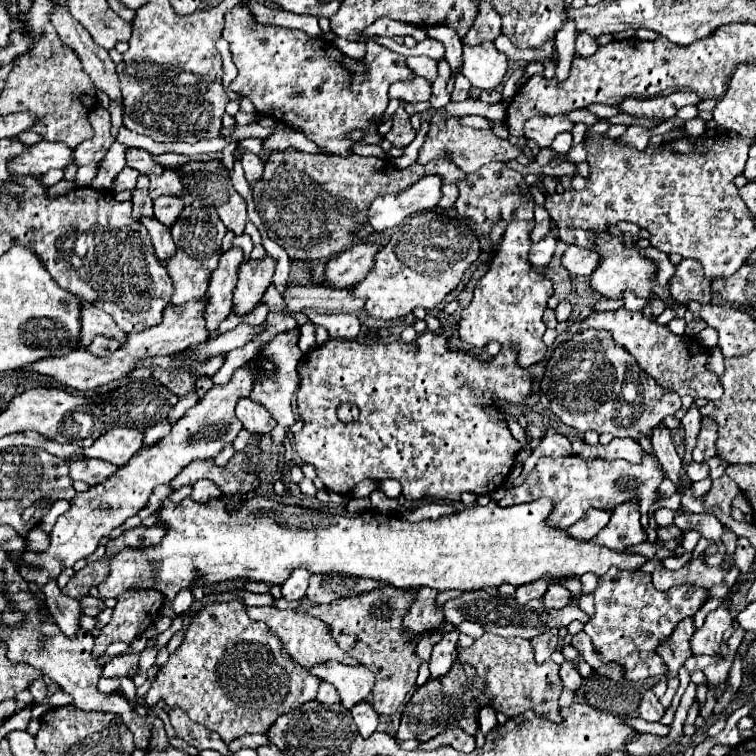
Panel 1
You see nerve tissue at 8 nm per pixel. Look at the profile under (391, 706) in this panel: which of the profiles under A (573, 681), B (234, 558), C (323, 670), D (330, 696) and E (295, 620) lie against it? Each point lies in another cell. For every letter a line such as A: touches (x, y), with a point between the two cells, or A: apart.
A: apart
B: touches (398, 587)
C: touches (374, 677)
D: apart
E: touches (332, 636)

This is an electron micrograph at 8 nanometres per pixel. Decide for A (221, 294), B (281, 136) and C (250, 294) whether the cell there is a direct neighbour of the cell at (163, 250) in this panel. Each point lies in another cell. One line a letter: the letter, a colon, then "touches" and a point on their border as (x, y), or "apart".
A: apart
B: apart
C: apart

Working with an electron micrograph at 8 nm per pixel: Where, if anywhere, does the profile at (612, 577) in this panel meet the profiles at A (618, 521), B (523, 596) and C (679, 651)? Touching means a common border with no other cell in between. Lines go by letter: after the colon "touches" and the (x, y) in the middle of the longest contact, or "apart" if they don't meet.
A: apart
B: apart
C: touches (667, 643)

